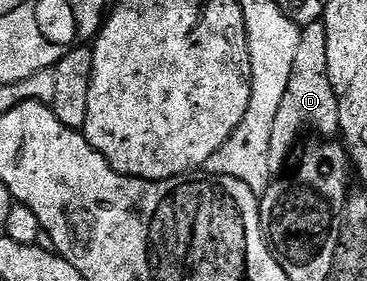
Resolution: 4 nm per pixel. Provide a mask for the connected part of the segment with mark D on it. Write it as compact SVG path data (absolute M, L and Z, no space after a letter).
M324 21L313 22L302 29L299 36L299 49L295 51L295 64L291 68L291 80L287 80L287 92L279 104L279 113L275 115L275 125L271 132L271 152L269 153L270 175L277 176L282 173L285 161L289 158L289 149L297 142L297 137L310 126L313 130L325 134L321 136L333 136L340 131L339 124L339 100L335 96L335 88L331 88L331 80L327 76L327 32Z

